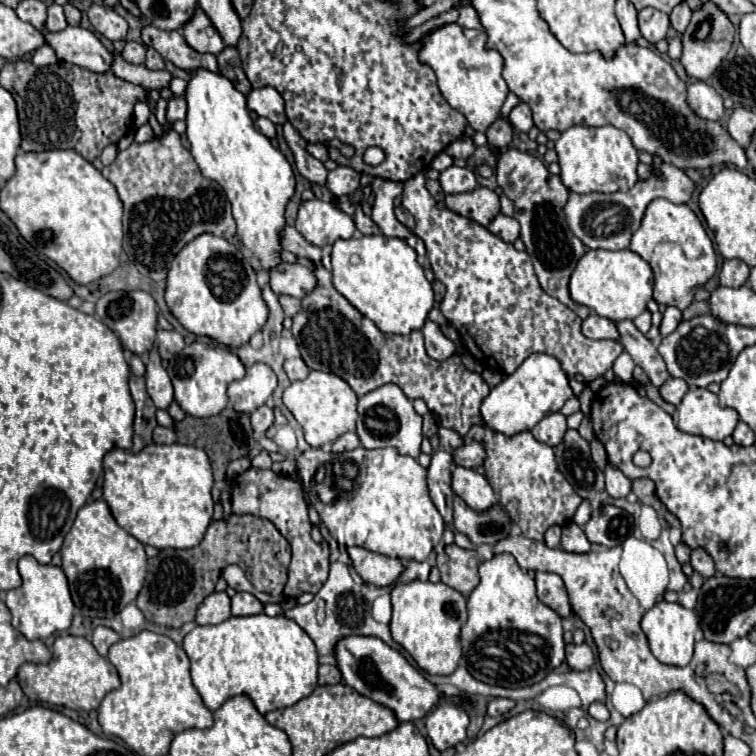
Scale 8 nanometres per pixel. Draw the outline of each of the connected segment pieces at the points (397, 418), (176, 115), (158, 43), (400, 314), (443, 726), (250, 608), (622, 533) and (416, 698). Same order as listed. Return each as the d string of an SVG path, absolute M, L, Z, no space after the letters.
M384 384L362 398L358 398L358 422L356 434L364 448L386 448L394 446L400 454L418 458L420 442L422 442L422 416L418 416L412 408L412 400L396 384Z
M172 96L168 100L168 108L166 108L166 120L170 124L174 124L176 120L184 120L186 114L186 106L184 106L184 98L182 96Z
M144 26L142 42L158 50L164 60L170 60L174 66L184 68L188 72L196 70L196 66L204 66L206 70L218 72L216 56L192 50L178 30L158 30L156 26Z
M360 236L336 240L332 248L334 288L386 334L410 334L420 330L434 304L434 292L416 260L416 250L400 238Z
M452 702L438 704L426 716L426 732L440 752L464 742L466 728L468 728L468 712Z
M238 592L232 598L232 614L234 616L250 616L250 614L260 614L262 612L262 602L254 598L252 594Z
M612 504L600 506L592 512L590 522L584 526L584 534L592 544L620 546L634 530L634 518L622 508Z
M344 636L334 646L336 666L342 678L356 692L390 708L400 722L424 718L438 702L440 692L430 684L398 650L372 636Z

